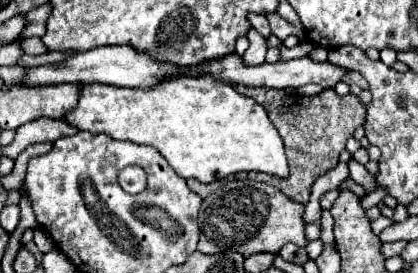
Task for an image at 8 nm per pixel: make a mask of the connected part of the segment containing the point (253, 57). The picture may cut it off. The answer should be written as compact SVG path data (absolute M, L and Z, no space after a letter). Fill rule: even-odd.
M251 30L247 38L249 38L249 48L243 54L243 62L249 64L249 66L263 64L265 62L265 54L267 54L267 42L265 42L265 38L257 30Z

